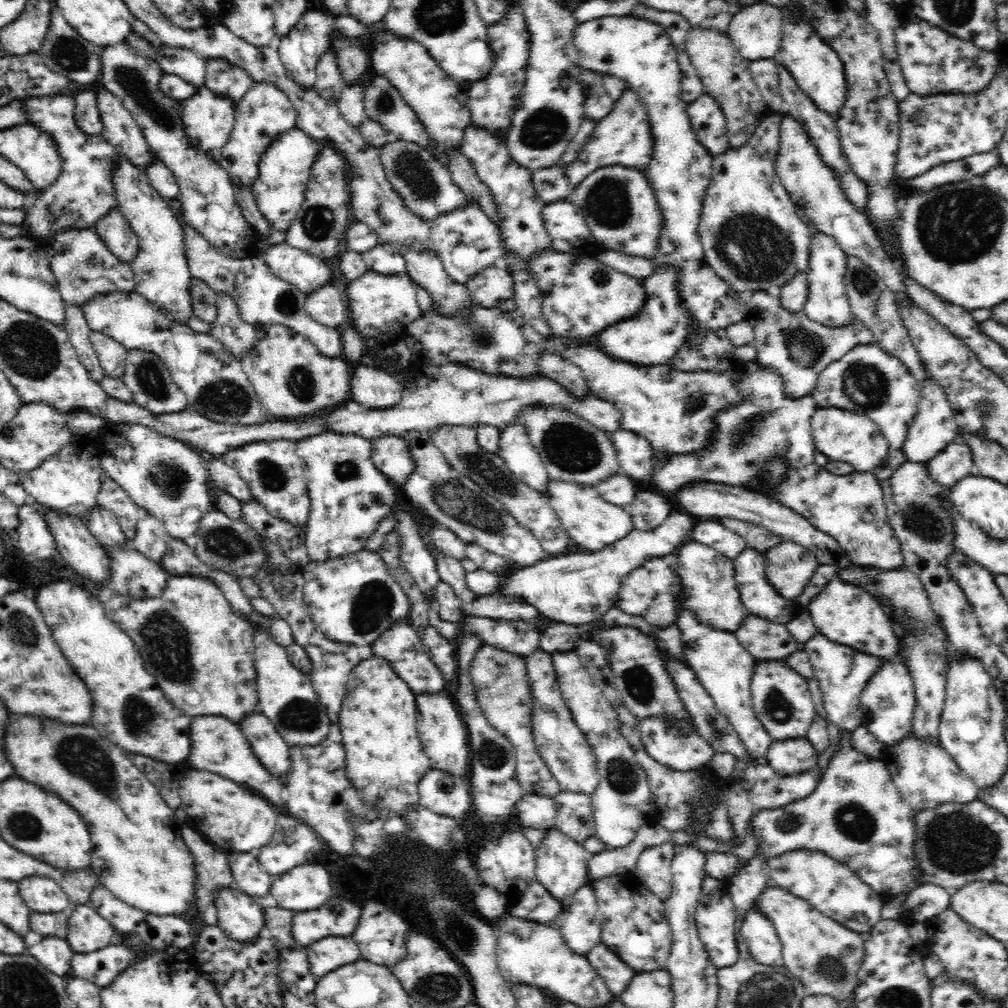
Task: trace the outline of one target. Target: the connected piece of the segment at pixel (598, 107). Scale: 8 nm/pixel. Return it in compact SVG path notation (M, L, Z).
M583 69L580 77L582 84L585 85L585 116L594 119L597 124L597 122L601 121L607 114L610 114L615 100L606 93L602 74Z

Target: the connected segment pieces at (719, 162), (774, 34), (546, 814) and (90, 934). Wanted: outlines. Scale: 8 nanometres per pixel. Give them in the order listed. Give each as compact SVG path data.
M770 113L761 120L748 142L713 156L712 178L705 194L698 234L706 262L734 291L752 292L770 286L784 286L796 272L807 272L814 229L800 214L799 205L782 186L775 164L779 149L779 132L783 114Z
M758 2L740 8L726 32L746 60L773 58L782 40L784 17L778 7Z
M526 794L517 802L516 809L524 827L540 830L555 827L557 810L550 797Z
M76 905L68 918L67 935L64 938L75 953L87 953L116 945L123 940L124 935L94 909L87 905Z

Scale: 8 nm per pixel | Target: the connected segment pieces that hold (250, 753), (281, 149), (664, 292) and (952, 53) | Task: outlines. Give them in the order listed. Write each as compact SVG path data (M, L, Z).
M197 716L192 717L190 728L192 728L190 730L192 752L187 762L192 768L214 772L234 782L248 784L263 798L268 798L271 803L274 802L278 806L284 804L282 794L287 784L284 783L282 777L272 775L268 769L264 768L238 723L223 716Z
M297 127L278 135L278 138L272 140L272 144L262 154L258 166L258 178L250 187L259 211L270 223L272 229L286 233L290 224L294 222L306 198L311 167L318 160L318 154L317 139Z
M672 266L658 268L652 276L643 279L646 302L634 316L611 324L597 335L597 347L616 361L642 365L670 364L686 338L694 332L692 319L678 295L678 269Z
M911 15L907 21L906 26L895 30L895 45L906 86L912 94L974 94L994 80L1001 60L995 51L978 48L922 18Z

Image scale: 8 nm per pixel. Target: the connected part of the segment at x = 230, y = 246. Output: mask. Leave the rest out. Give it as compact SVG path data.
M124 42L105 47L102 50L101 60L103 68L97 85L104 87L108 92L114 93L114 96L121 100L124 108L130 112L142 128L142 134L145 136L150 150L175 176L181 194L179 201L181 202L180 211L183 220L195 231L199 231L212 246L217 247L226 256L243 259L252 253L257 253L259 251L259 233L242 214L240 205L235 199L234 182L231 180L229 172L222 168L219 162L215 162L206 151L202 151L200 147L196 147L196 144L192 143L192 139L186 135L186 129L182 126L182 115L180 115L182 103L170 97L158 87L158 82L160 82L164 72L159 62L156 59L138 55L128 43L124 44Z

